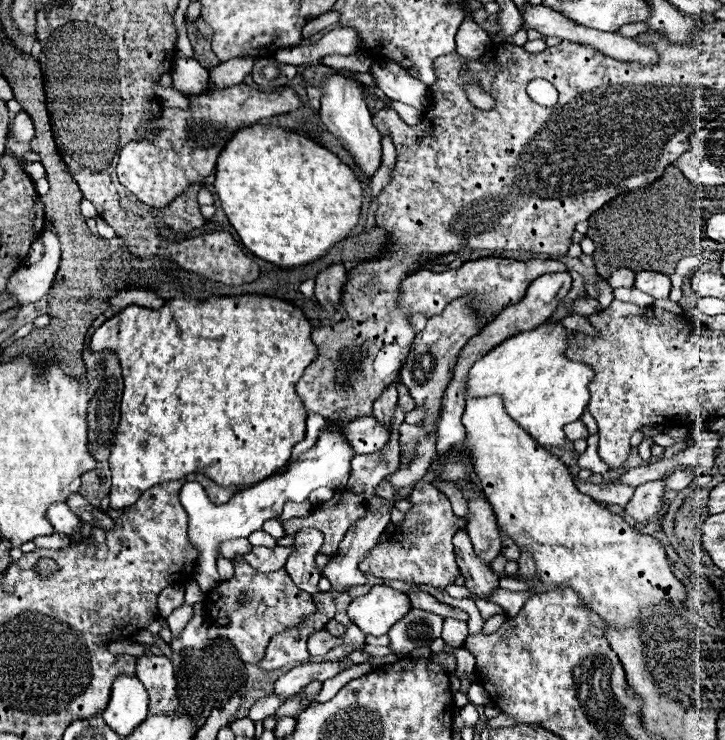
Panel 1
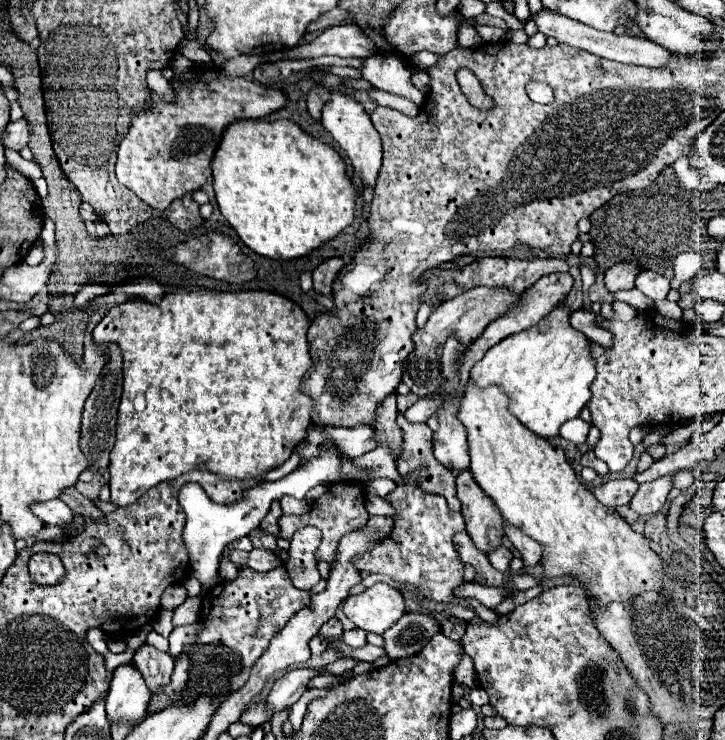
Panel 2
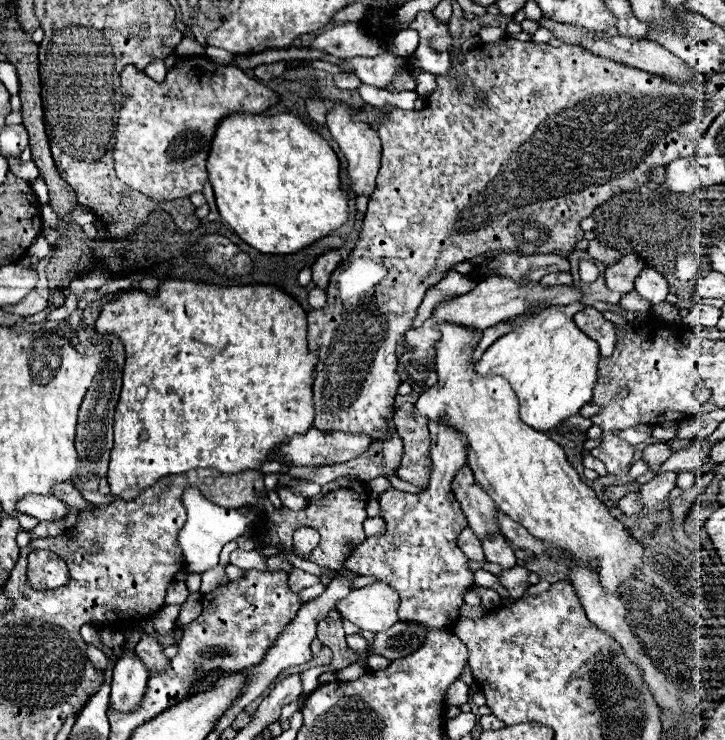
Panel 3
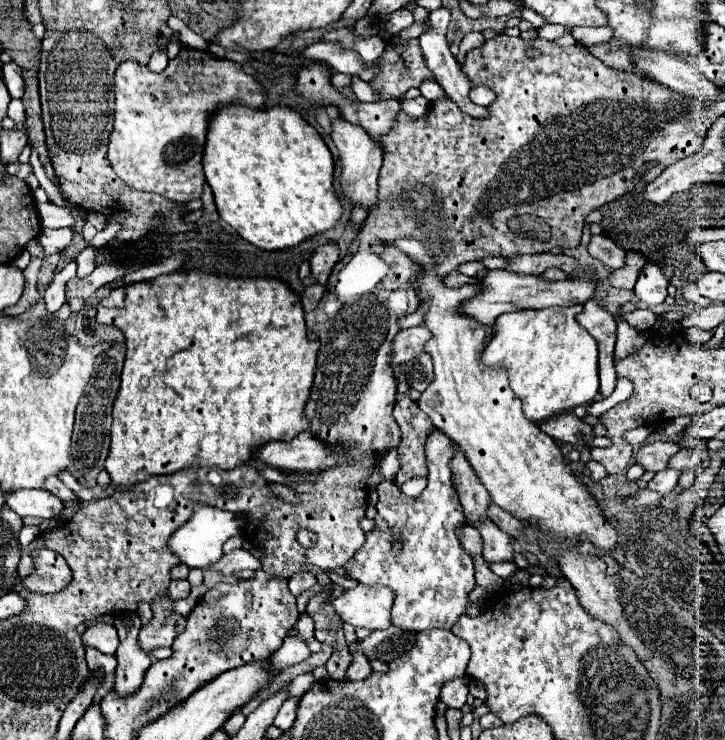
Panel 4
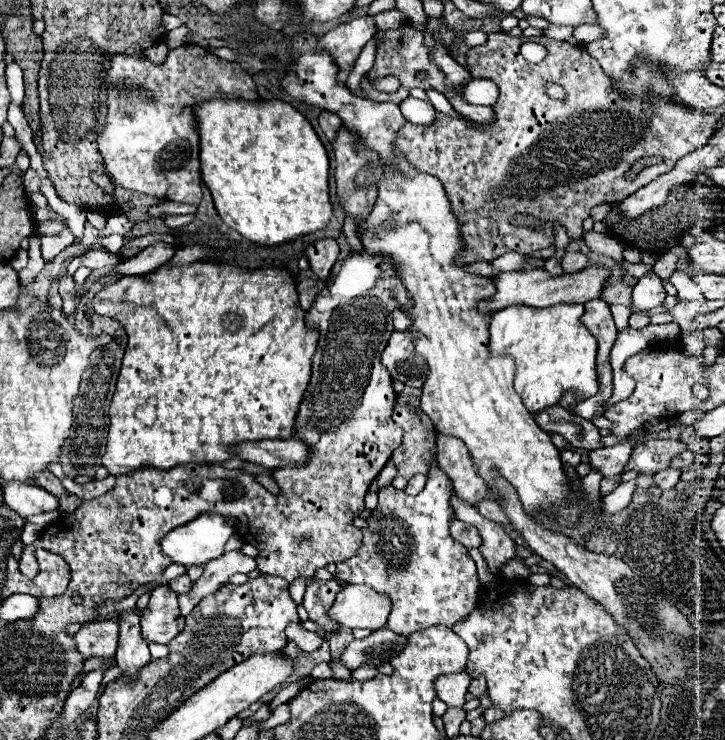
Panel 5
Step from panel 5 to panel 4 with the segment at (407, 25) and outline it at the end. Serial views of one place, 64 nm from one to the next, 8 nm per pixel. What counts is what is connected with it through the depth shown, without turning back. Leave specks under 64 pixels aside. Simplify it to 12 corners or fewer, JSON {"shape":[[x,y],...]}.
{"shape":[[418,40],[388,44],[370,86],[382,100],[434,80]]}

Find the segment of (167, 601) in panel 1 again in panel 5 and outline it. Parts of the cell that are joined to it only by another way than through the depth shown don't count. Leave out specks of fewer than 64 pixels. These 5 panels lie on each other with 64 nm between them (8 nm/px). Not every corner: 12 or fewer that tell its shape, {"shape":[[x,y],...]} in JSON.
{"shape":[[188,574],[168,582],[178,594],[186,594],[192,586]]}

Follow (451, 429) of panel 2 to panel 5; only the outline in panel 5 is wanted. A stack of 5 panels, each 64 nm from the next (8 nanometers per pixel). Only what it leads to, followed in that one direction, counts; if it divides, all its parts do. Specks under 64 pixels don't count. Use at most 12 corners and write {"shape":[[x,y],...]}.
{"shape":[[450,480],[382,488],[338,580],[390,596],[402,636],[476,608]]}

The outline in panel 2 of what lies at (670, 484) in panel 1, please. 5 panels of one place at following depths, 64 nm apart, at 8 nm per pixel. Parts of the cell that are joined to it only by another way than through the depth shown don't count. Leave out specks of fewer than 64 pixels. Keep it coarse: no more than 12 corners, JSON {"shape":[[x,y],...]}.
{"shape":[[694,472],[674,474],[674,488],[688,490],[696,480]]}

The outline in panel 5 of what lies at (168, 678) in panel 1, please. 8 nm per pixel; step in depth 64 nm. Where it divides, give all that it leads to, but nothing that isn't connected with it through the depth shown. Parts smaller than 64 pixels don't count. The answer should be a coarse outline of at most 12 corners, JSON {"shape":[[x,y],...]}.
{"shape":[[154,588],[142,610],[148,642],[168,644],[184,628],[178,594]]}

